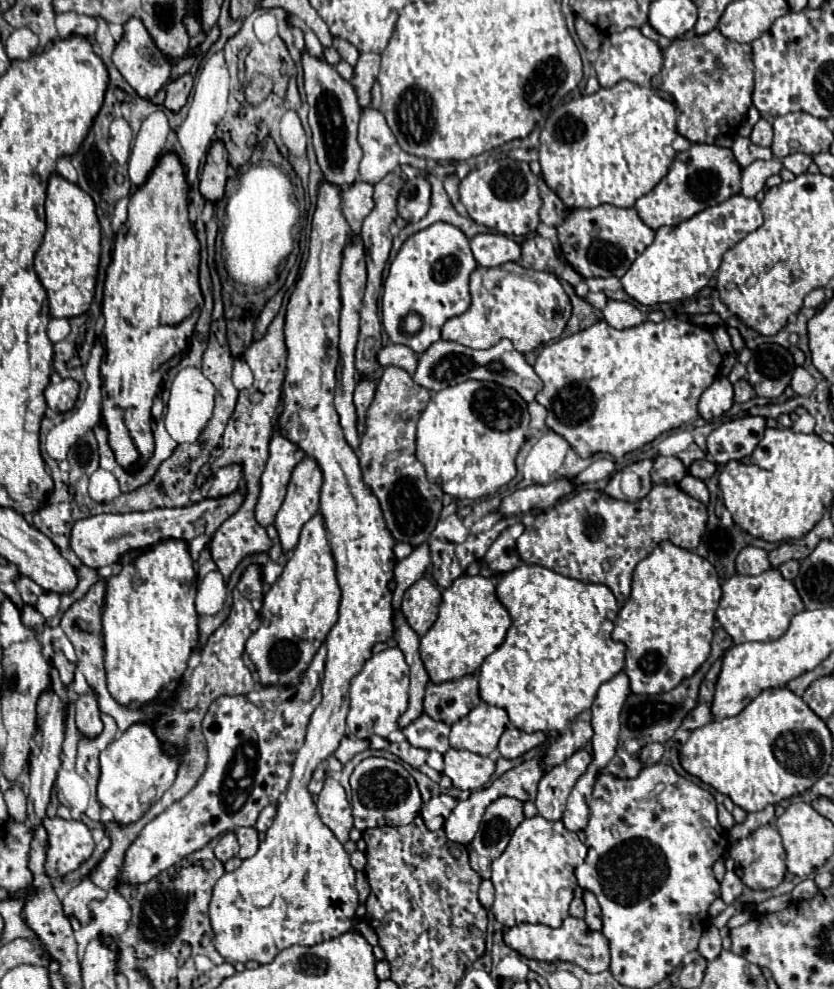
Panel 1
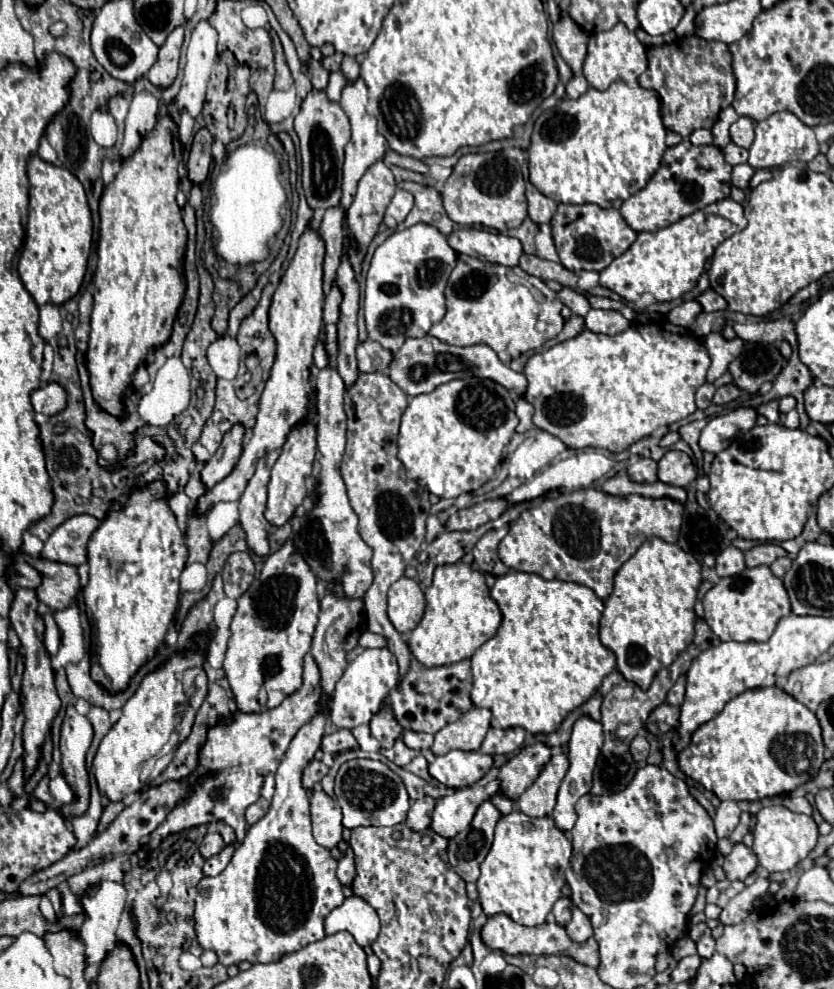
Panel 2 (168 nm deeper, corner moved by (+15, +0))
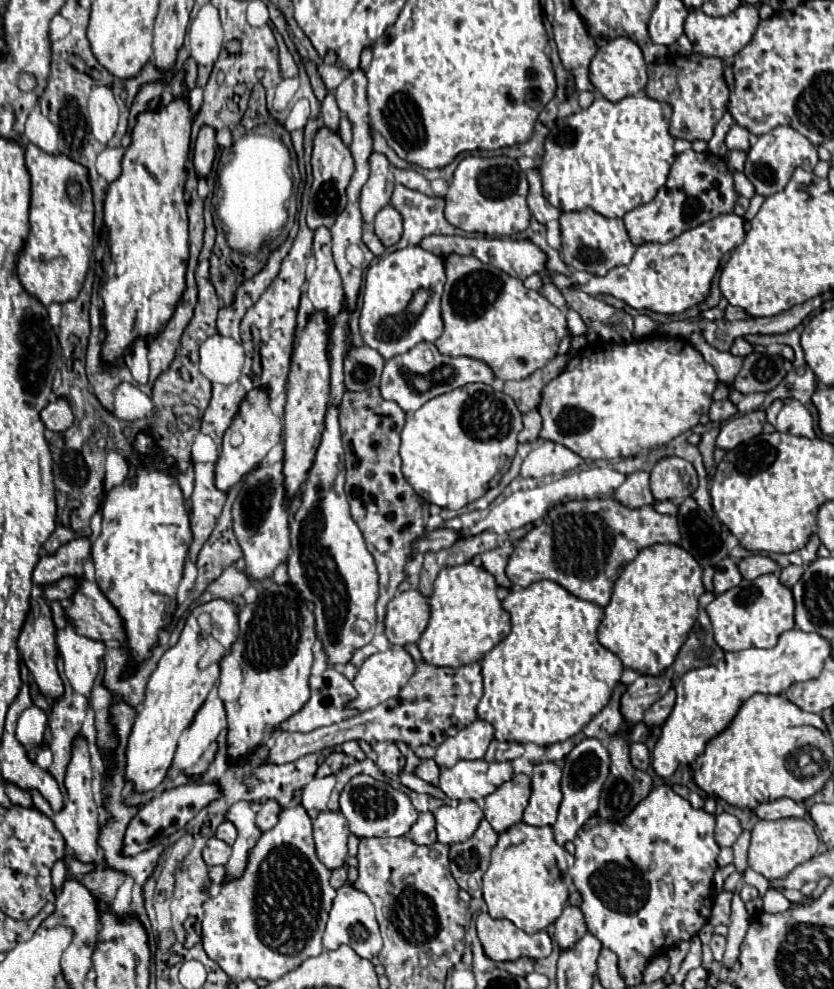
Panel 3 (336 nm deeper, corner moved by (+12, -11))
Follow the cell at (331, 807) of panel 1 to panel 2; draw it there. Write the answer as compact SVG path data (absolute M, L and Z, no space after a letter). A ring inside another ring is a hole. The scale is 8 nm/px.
M314 791L310 799L310 813L316 843L326 849L336 847L342 839L344 829L340 807L324 791Z

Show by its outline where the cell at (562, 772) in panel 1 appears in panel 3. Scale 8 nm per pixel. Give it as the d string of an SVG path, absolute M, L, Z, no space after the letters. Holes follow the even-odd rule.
M553 762L535 764L531 774L531 800L525 808L523 822L531 826L553 826L561 804L561 768Z

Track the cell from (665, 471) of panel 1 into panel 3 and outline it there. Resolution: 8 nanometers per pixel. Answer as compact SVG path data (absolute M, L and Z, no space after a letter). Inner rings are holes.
M633 472L627 476L627 480L617 488L615 498L629 508L639 508L645 504L651 504L655 498L649 488L649 472Z

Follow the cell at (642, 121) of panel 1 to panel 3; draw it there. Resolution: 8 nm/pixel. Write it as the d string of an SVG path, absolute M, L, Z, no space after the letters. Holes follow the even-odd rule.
M627 96L619 102L595 98L593 104L577 114L563 118L545 138L545 154L541 158L539 174L543 180L543 196L561 212L577 212L593 208L605 218L623 218L629 210L647 204L657 190L667 182L669 168L675 160L673 142L669 136L669 120L663 102L649 96Z

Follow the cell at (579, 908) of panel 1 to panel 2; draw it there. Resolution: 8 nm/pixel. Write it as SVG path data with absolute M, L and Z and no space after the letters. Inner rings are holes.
M560 897L556 903L554 903L554 919L558 925L566 925L570 919L572 919L572 909L574 909L574 903L568 899L568 897Z

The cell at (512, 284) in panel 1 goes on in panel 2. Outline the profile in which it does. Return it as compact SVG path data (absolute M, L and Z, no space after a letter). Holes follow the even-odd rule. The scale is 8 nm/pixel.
M458 253L444 295L446 315L442 321L432 325L430 335L458 347L478 343L488 345L506 365L522 353L538 349L548 339L554 339L564 325L560 315L562 301L558 295L548 289L542 279L528 275L520 267L504 267Z

